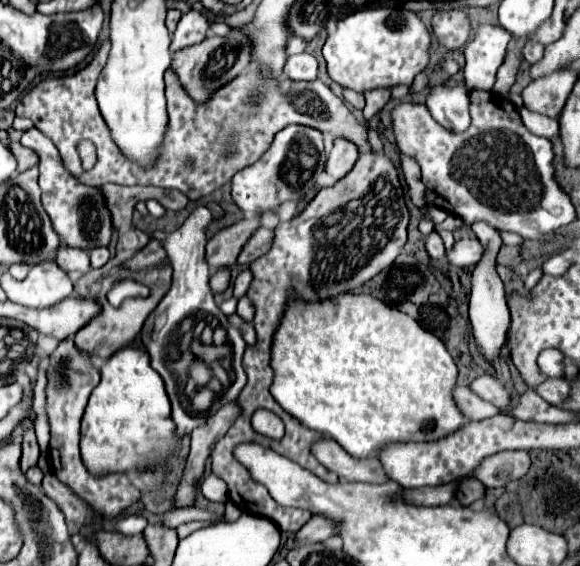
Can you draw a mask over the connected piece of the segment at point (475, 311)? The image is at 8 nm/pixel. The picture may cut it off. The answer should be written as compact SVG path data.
M477 222L471 228L477 234L481 246L485 250L483 250L481 260L477 262L477 266L473 270L471 300L469 300L469 322L471 322L471 334L473 334L473 340L475 340L475 346L477 346L479 354L485 358L485 362L493 364L501 356L501 346L507 338L507 330L509 330L509 322L511 322L509 306L505 302L505 288L503 288L503 282L501 282L501 278L497 276L497 270L495 270L495 258L497 258L497 252L501 248L501 236L489 224Z

